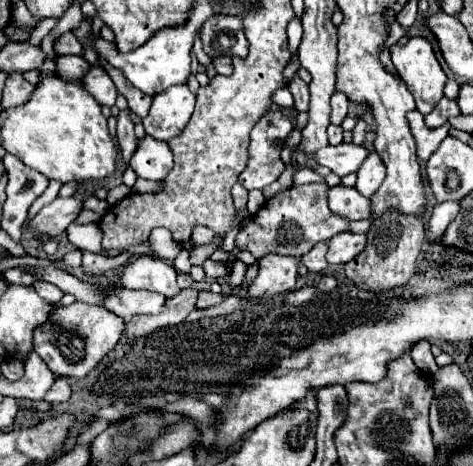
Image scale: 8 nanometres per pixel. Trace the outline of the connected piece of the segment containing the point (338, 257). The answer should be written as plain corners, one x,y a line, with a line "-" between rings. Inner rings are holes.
337,233
333,239
327,241
327,263
331,265
345,265
349,263
365,245
363,233

